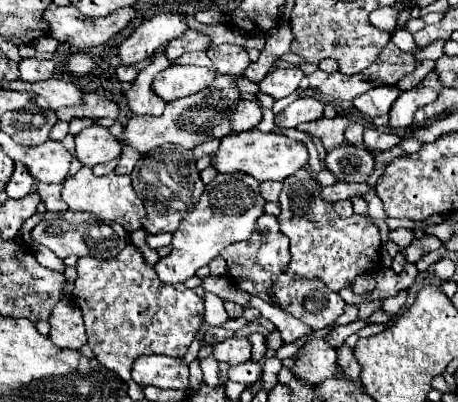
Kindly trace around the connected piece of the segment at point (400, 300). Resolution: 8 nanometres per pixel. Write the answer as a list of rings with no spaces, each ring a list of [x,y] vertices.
[[[402,291],[402,293],[398,293],[396,297],[386,297],[384,303],[380,305],[380,309],[382,309],[382,311],[396,311],[396,313],[398,313],[398,311],[406,305],[406,299],[408,299],[406,295],[408,295],[408,293]]]

